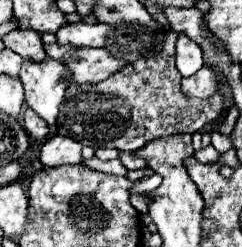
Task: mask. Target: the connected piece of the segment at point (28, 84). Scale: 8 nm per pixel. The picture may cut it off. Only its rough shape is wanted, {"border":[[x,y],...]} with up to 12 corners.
{"border":[[50,57],[24,59],[18,73],[28,107],[56,135],[68,69]]}

